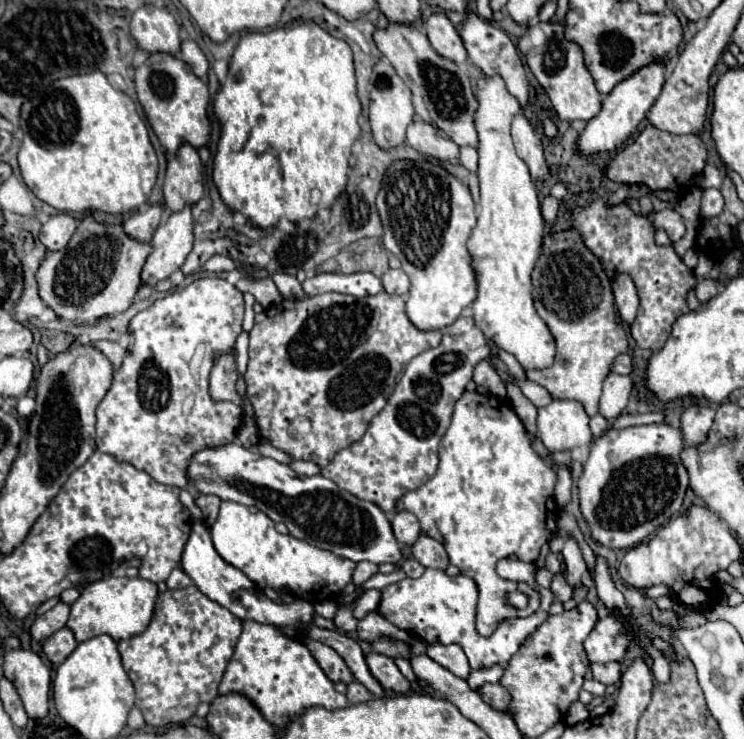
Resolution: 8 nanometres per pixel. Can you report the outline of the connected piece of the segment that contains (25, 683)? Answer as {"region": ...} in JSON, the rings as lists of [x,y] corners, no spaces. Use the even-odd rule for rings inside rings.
{"region":[[[11,650],[5,654],[5,678],[17,686],[29,718],[41,720],[49,714],[51,672],[43,660],[29,650]]]}

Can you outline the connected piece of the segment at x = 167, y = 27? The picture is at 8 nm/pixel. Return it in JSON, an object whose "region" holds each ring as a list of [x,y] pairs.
{"region":[[[151,4],[141,6],[133,14],[131,36],[147,54],[167,52],[171,56],[177,56],[181,50],[179,26],[175,18],[167,10],[155,8]]]}

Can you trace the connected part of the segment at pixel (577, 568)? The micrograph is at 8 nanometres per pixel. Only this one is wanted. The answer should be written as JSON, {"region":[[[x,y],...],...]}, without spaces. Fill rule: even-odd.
{"region":[[[573,538],[565,540],[565,548],[563,548],[563,562],[565,562],[565,570],[567,570],[567,582],[571,586],[579,586],[581,584],[581,574],[587,570],[583,554],[579,544]]]}

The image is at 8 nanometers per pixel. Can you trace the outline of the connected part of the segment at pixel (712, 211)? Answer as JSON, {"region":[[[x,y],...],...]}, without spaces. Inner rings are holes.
{"region":[[[709,188],[703,192],[703,198],[701,198],[701,220],[711,220],[715,218],[717,214],[723,212],[723,196],[719,190],[715,188]]]}

